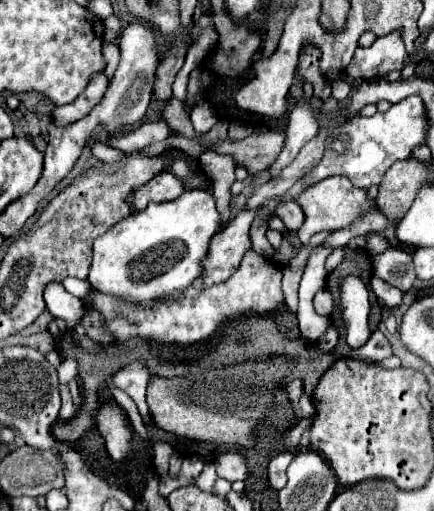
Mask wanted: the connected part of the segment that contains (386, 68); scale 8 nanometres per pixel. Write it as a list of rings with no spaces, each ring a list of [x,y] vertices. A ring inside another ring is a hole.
[[[396,32],[376,38],[368,48],[356,48],[352,62],[346,68],[346,74],[352,78],[384,78],[392,70],[402,70],[410,64],[412,58],[404,50],[404,42],[396,42]]]

